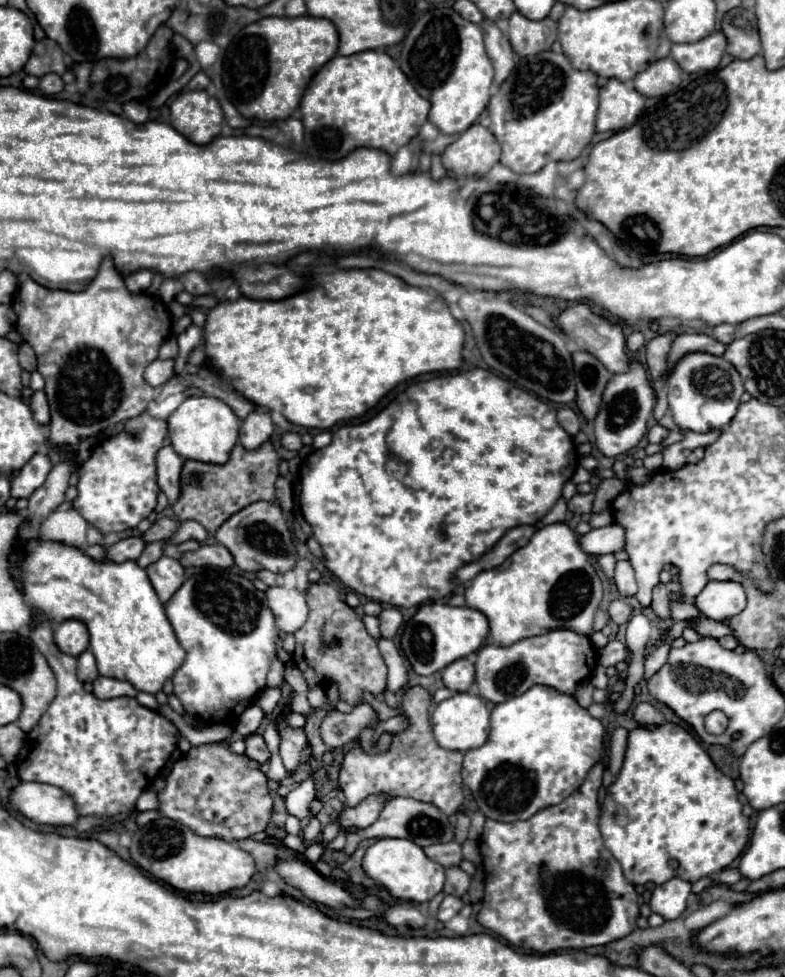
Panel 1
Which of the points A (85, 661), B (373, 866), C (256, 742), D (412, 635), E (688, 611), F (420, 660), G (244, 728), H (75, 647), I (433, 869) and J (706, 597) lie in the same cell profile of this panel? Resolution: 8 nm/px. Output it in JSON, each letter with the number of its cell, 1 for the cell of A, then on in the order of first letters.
{"A":1,"B":2,"C":3,"D":4,"E":5,"F":4,"G":6,"H":7,"I":2,"J":8}

